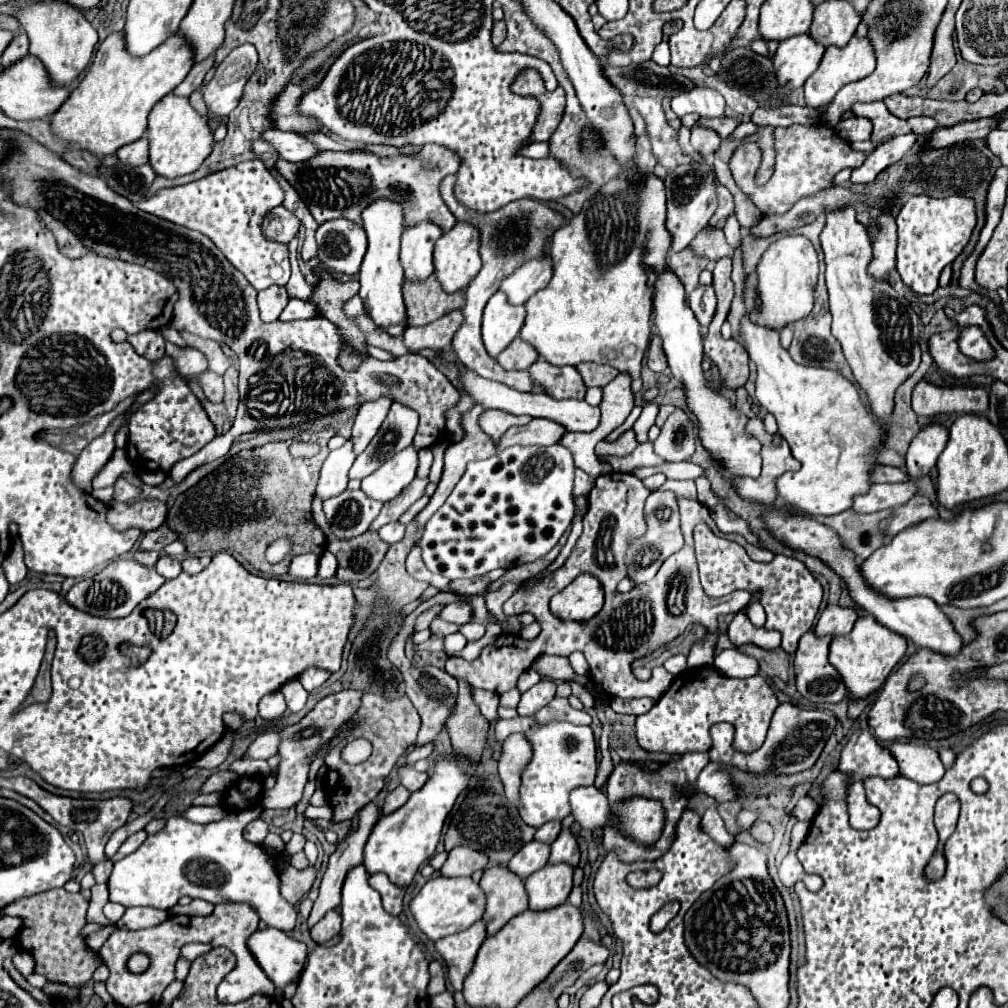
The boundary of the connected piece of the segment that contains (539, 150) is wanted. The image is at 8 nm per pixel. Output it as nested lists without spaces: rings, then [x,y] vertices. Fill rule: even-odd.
[[[548,141],[545,142],[536,142],[522,148],[518,154],[532,158],[532,159],[539,159],[548,156],[549,153],[549,145]]]

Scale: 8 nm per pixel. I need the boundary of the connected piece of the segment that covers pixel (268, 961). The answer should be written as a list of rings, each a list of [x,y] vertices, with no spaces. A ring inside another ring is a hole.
[[[274,927],[256,929],[246,945],[278,989],[284,989],[296,979],[304,967],[306,945]]]

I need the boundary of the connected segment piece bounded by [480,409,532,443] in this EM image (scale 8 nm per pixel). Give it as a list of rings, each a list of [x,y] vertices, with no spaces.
[[[486,409],[480,417],[480,427],[484,433],[488,433],[496,443],[500,441],[502,433],[506,433],[506,429],[510,427],[518,427],[518,425],[526,425],[528,421],[532,421],[530,417],[514,417],[510,413],[502,413],[502,411],[494,411],[494,409]]]

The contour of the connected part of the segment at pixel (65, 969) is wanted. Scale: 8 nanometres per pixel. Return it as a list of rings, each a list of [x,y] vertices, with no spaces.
[[[50,889],[32,897],[22,897],[2,909],[4,915],[20,917],[22,927],[14,937],[18,951],[26,951],[34,957],[34,973],[44,975],[52,983],[64,983],[74,989],[82,989],[92,979],[92,973],[104,959],[94,953],[82,939],[82,927],[86,925],[88,901],[80,893],[68,893],[64,889]]]

